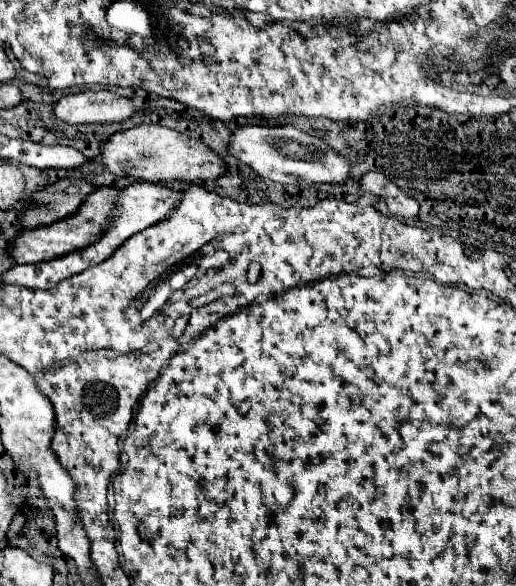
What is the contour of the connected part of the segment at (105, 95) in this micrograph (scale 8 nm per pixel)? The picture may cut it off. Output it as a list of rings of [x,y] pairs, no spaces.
[[[86,90],[64,96],[56,102],[54,114],[68,124],[122,124],[136,116],[138,110],[130,98],[116,96],[110,90]]]

